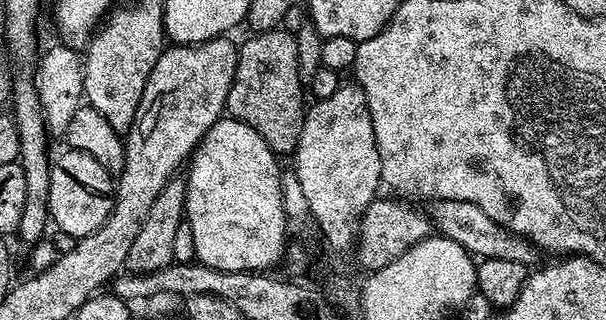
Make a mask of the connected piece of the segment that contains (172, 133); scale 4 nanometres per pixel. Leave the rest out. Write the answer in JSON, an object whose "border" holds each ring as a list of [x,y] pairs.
{"border":[[[220,38],[217,40],[206,40],[203,44],[185,44],[182,46],[168,47],[161,54],[161,58],[157,58],[157,66],[153,66],[153,70],[149,74],[149,82],[145,82],[145,90],[141,94],[141,102],[137,106],[137,114],[131,129],[125,133],[125,147],[127,153],[125,154],[125,166],[122,172],[117,176],[117,187],[115,189],[115,205],[109,214],[109,218],[104,222],[97,231],[91,236],[86,236],[84,240],[78,241],[67,253],[65,251],[58,257],[58,260],[52,265],[55,272],[59,272],[59,276],[55,276],[55,288],[67,288],[67,284],[71,284],[71,288],[79,288],[79,300],[82,304],[87,301],[90,296],[96,295],[100,291],[99,288],[103,283],[105,285],[115,279],[119,273],[124,271],[127,259],[129,258],[129,246],[133,246],[133,238],[137,238],[137,230],[141,230],[141,222],[145,222],[145,214],[149,214],[149,206],[153,206],[154,200],[157,199],[157,194],[161,194],[161,190],[166,184],[176,175],[175,172],[179,167],[184,167],[185,161],[194,153],[199,146],[199,141],[203,139],[203,135],[224,115],[227,106],[227,95],[233,86],[233,78],[237,70],[237,58],[239,57],[239,49],[233,43],[230,44],[230,39]]]}

